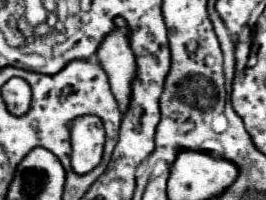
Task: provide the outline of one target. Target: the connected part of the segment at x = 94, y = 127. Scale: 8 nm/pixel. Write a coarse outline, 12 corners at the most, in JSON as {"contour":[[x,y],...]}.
{"contour":[[96,116],[70,126],[72,170],[86,174],[102,160],[104,128]]}

